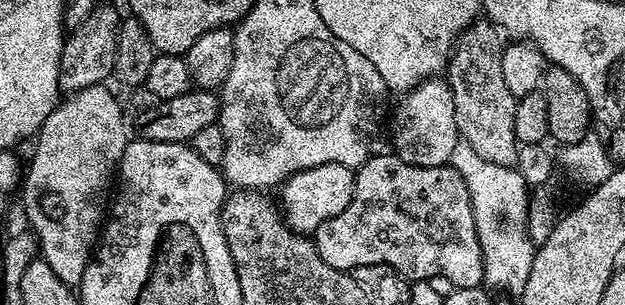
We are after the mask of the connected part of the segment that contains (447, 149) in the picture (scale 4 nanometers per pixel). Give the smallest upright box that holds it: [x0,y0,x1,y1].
[392,79,460,166]

